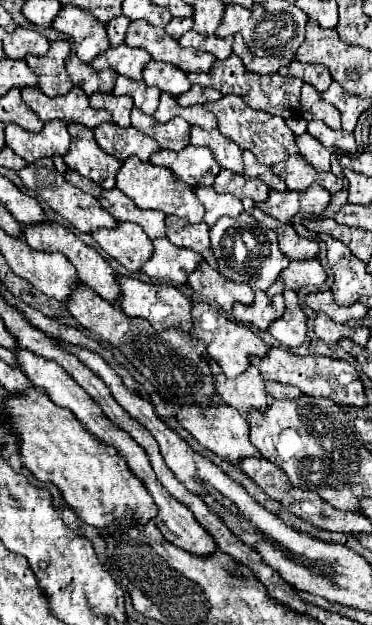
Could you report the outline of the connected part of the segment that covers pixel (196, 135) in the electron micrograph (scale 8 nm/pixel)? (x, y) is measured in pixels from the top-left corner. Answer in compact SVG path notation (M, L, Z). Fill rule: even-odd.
M192 128L190 134L190 144L194 146L206 146L212 150L214 158L218 164L230 172L242 174L242 150L222 136L218 130L202 130L202 128Z

